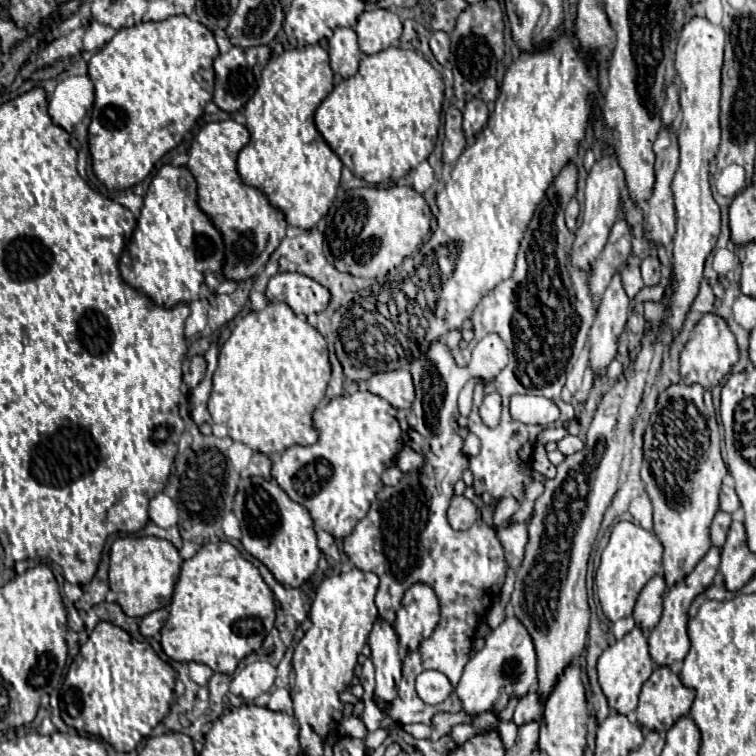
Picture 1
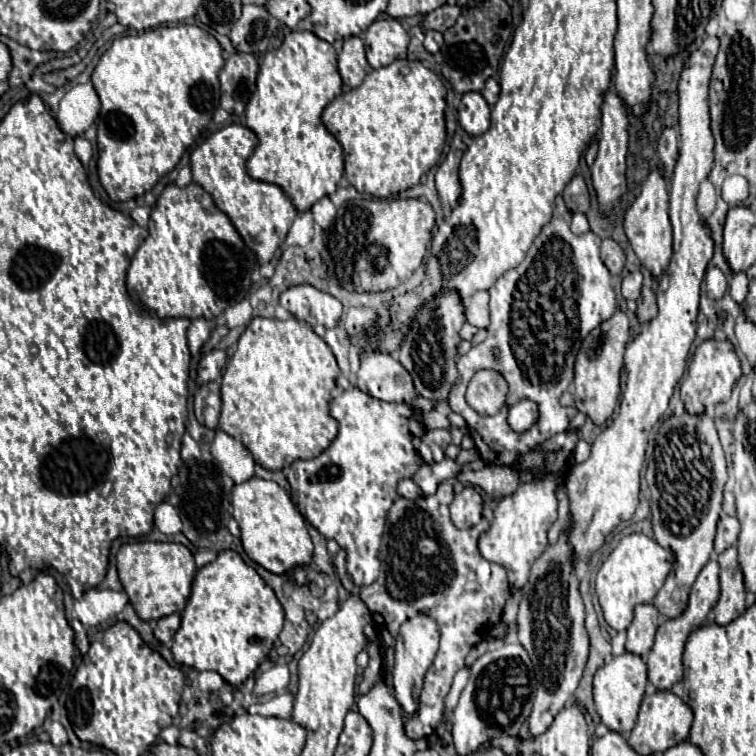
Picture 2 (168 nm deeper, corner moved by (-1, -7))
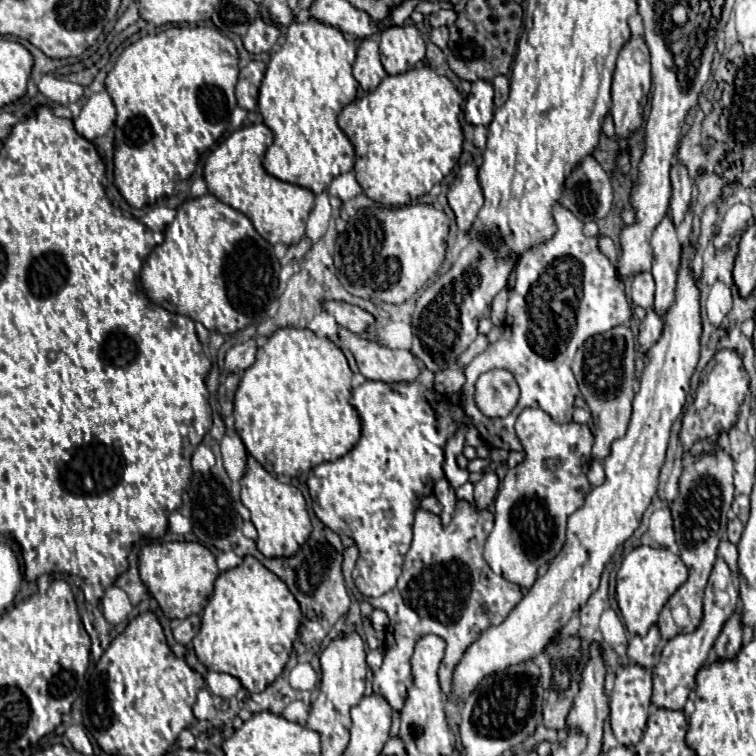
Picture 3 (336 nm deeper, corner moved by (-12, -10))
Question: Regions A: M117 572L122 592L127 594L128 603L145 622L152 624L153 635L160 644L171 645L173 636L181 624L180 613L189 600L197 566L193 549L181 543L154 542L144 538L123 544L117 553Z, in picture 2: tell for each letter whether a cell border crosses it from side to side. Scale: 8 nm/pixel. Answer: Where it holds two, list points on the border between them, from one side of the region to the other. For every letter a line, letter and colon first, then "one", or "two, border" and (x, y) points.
A: two, border (179, 614), (173, 612), (150, 622)

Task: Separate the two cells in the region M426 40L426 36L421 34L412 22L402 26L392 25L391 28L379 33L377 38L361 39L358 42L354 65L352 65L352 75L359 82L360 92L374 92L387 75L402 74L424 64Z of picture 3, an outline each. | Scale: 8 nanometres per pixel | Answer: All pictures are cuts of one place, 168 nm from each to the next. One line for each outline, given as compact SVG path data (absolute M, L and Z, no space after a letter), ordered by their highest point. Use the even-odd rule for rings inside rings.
M414 23L392 25L379 33L377 38L387 75L402 74L424 64L427 38Z
M369 37L358 42L352 75L359 82L362 93L374 92L382 80L387 78L381 61L378 38Z

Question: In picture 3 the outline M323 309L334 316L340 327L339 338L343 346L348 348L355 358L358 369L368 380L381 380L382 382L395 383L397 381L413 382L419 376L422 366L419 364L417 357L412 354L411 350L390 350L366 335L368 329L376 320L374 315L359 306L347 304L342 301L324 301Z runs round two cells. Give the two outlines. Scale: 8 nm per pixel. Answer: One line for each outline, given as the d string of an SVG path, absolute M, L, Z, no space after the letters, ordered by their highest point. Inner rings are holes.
M324 301L323 309L334 316L339 327L363 336L368 334L368 329L376 322L374 315L367 310L342 301Z
M340 327L339 338L355 358L358 369L368 380L413 382L422 366L411 350L390 350L366 335L359 335Z

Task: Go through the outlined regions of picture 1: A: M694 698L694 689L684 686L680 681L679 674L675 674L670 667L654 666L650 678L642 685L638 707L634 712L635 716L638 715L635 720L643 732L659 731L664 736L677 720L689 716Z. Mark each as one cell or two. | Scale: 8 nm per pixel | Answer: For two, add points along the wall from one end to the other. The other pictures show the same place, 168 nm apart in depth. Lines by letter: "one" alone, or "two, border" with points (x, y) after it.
A: one

